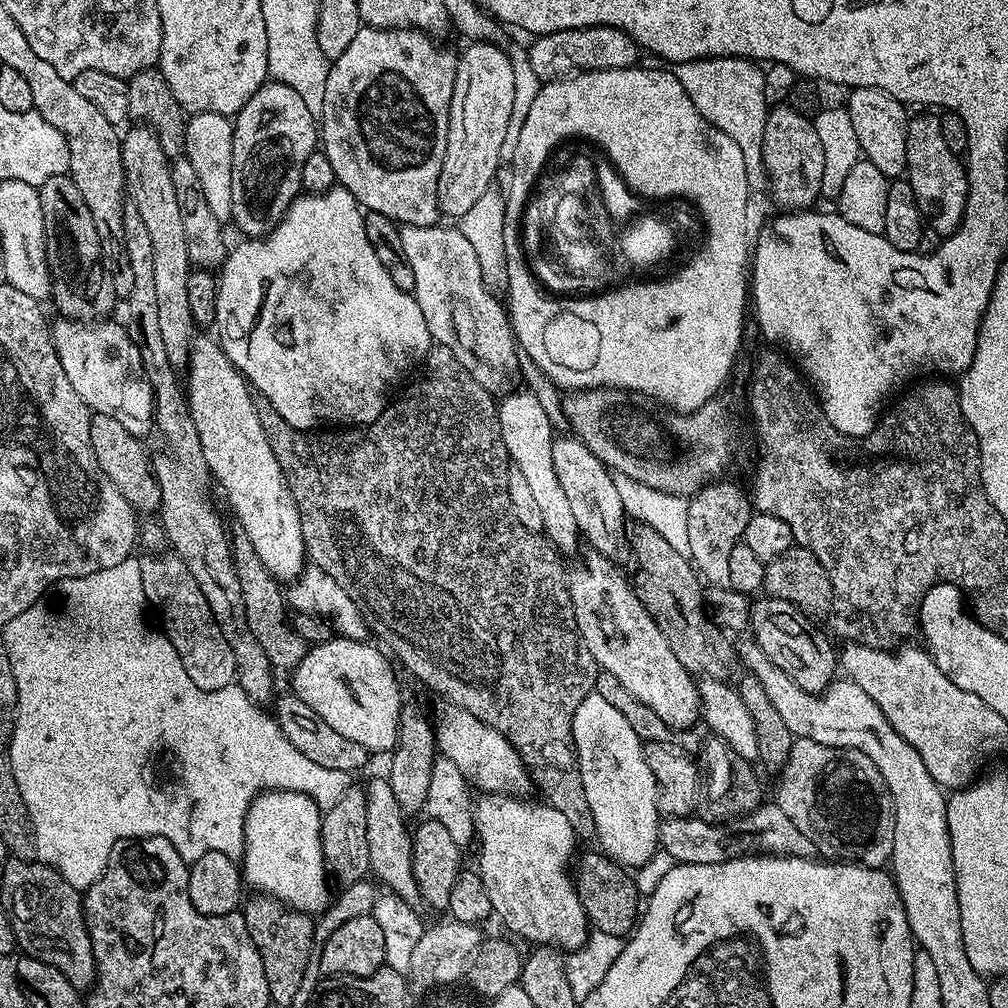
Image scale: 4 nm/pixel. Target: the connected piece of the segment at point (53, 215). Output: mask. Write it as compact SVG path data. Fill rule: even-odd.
M71 175L46 178L44 184L39 185L42 214L44 215L44 241L46 242L46 258L48 259L48 273L52 276L51 303L56 303L59 315L66 320L79 320L81 322L100 322L116 308L118 297L114 286L104 269L98 230L94 230L94 218L90 218L90 206L82 202L82 194L78 186L74 186Z

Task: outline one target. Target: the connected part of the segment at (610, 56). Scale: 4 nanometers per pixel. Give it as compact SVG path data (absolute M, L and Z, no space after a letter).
M599 24L589 28L571 28L557 32L545 32L537 35L536 40L528 48L528 64L531 75L535 76L541 85L552 84L556 80L568 80L580 72L597 72L611 68L630 68L642 56L642 49L635 40L630 39L621 28L612 28L609 24Z

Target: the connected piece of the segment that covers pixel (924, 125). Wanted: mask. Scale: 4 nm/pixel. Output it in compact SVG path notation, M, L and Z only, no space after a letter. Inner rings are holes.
M913 115L908 122L906 138L906 179L914 190L914 198L920 207L927 227L937 232L937 237L947 238L959 229L964 221L968 198L968 173L961 157L955 156L942 138L940 116Z

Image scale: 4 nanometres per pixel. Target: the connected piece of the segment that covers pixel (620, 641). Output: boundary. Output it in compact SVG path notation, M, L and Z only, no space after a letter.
M588 550L584 556L584 568L580 568L577 572L569 571L566 576L568 593L572 599L572 609L574 610L574 618L576 619L576 629L580 631L580 642L584 651L591 654L596 663L597 669L614 674L614 678L618 678L618 682L622 682L622 686L626 686L626 690L630 690L630 694L634 694L634 698L638 698L638 702L642 702L642 706L646 706L651 710L653 717L658 721L661 720L668 728L688 728L695 720L701 719L700 710L700 689L697 681L694 679L693 673L686 670L686 666L682 666L682 662L678 662L678 658L674 658L674 650L670 650L670 646L666 642L666 638L662 634L662 630L658 630L658 626L654 622L654 618L650 618L650 614L646 610L646 606L642 606L642 602L636 596L635 587L623 576L622 573L616 572L616 568L609 557L595 550Z

